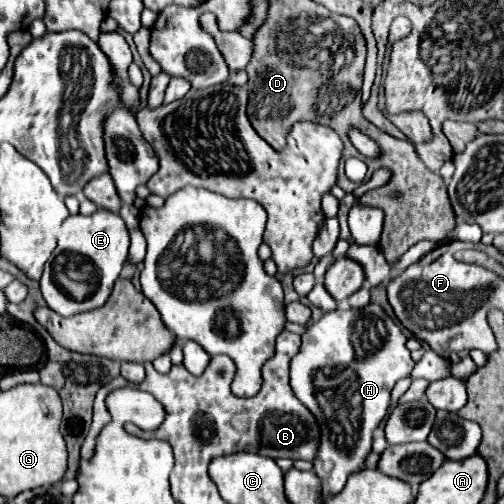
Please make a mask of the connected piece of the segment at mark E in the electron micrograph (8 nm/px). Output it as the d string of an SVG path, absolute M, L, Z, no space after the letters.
M104 209L92 215L70 215L58 229L58 247L48 259L40 279L48 307L64 317L102 307L128 259L128 245L128 229L120 215Z

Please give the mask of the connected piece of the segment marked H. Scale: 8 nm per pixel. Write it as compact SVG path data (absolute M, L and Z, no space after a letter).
M372 303L364 309L338 307L326 313L318 323L306 327L300 353L290 363L290 387L320 425L320 449L314 457L314 473L322 479L322 485L328 487L328 495L340 493L352 473L366 469L366 457L372 451L372 433L388 415L390 391L398 379L410 377L414 367L406 341L400 325L396 325L380 305Z

